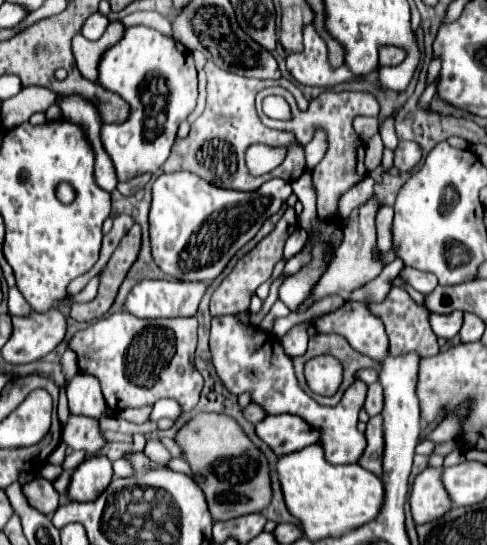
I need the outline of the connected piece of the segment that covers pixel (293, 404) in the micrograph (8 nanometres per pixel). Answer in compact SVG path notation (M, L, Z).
M217 316L211 322L211 354L219 378L233 394L251 392L253 402L261 404L269 414L297 414L313 428L321 430L321 446L331 464L355 464L365 452L365 434L357 430L357 414L367 396L367 384L353 382L337 406L319 406L297 384L291 358L273 334L259 328L245 328L235 316Z

